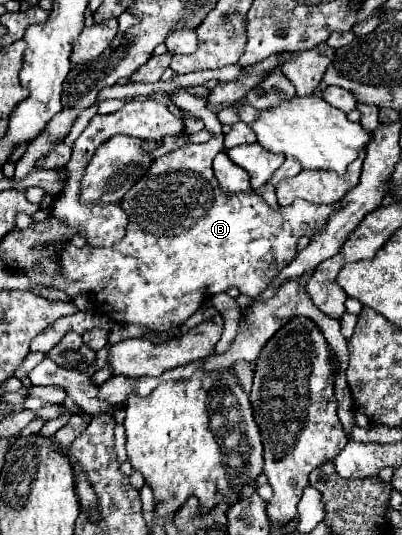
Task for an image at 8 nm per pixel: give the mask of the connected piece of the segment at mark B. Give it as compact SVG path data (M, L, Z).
M175 88L171 96L179 110L203 120L205 128L215 132L215 138L205 144L191 144L185 150L173 150L153 162L149 174L145 174L145 178L141 178L137 186L133 186L133 190L129 190L129 194L125 194L119 202L129 214L127 234L121 242L109 248L93 248L87 244L77 248L67 242L49 242L43 250L57 262L59 272L55 276L41 274L35 268L25 272L25 276L37 286L61 290L71 300L83 292L91 294L99 312L119 324L145 324L157 332L183 324L201 306L201 302L219 292L227 292L229 288L237 288L249 298L259 294L265 282L269 282L273 274L297 256L297 240L301 236L311 238L317 230L321 230L325 218L337 210L337 206L313 206L309 202L295 202L293 206L273 210L255 192L241 194L241 198L225 196L213 174L213 158L223 150L223 134L217 114L207 108L207 98L189 92L189 88Z

